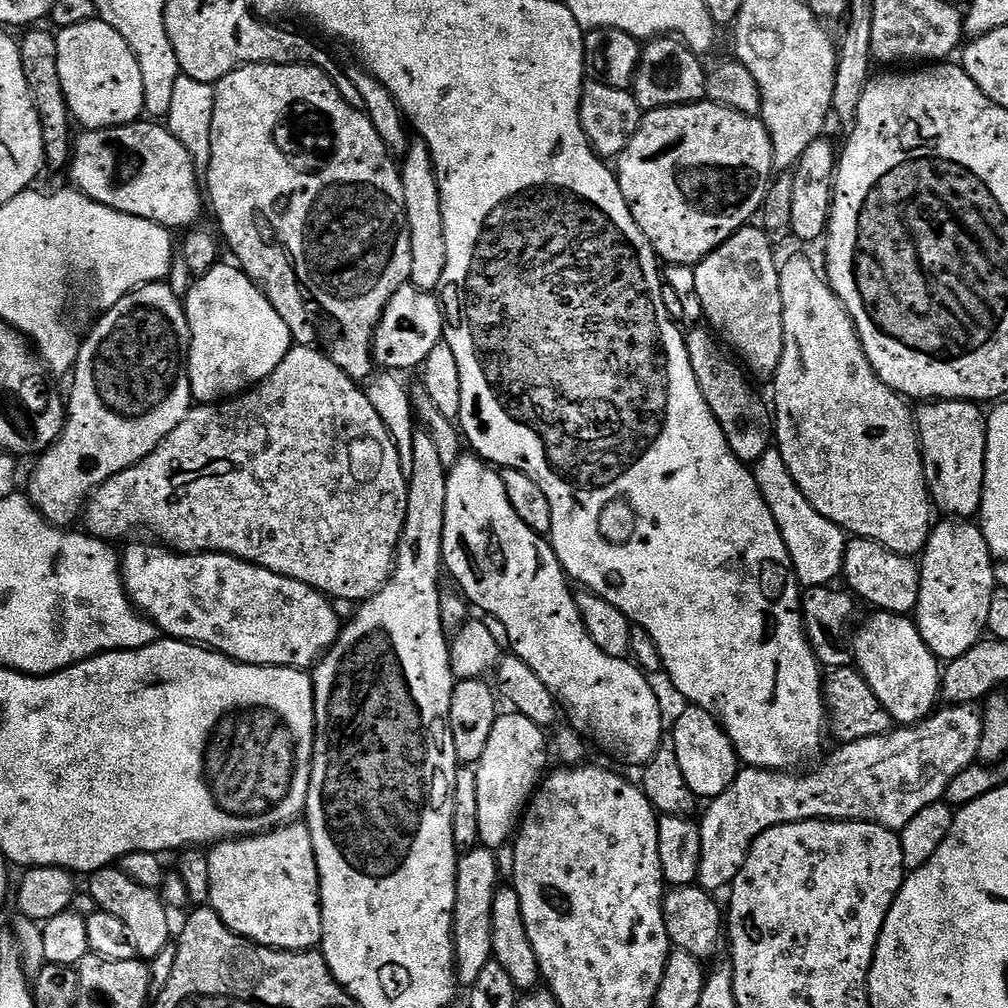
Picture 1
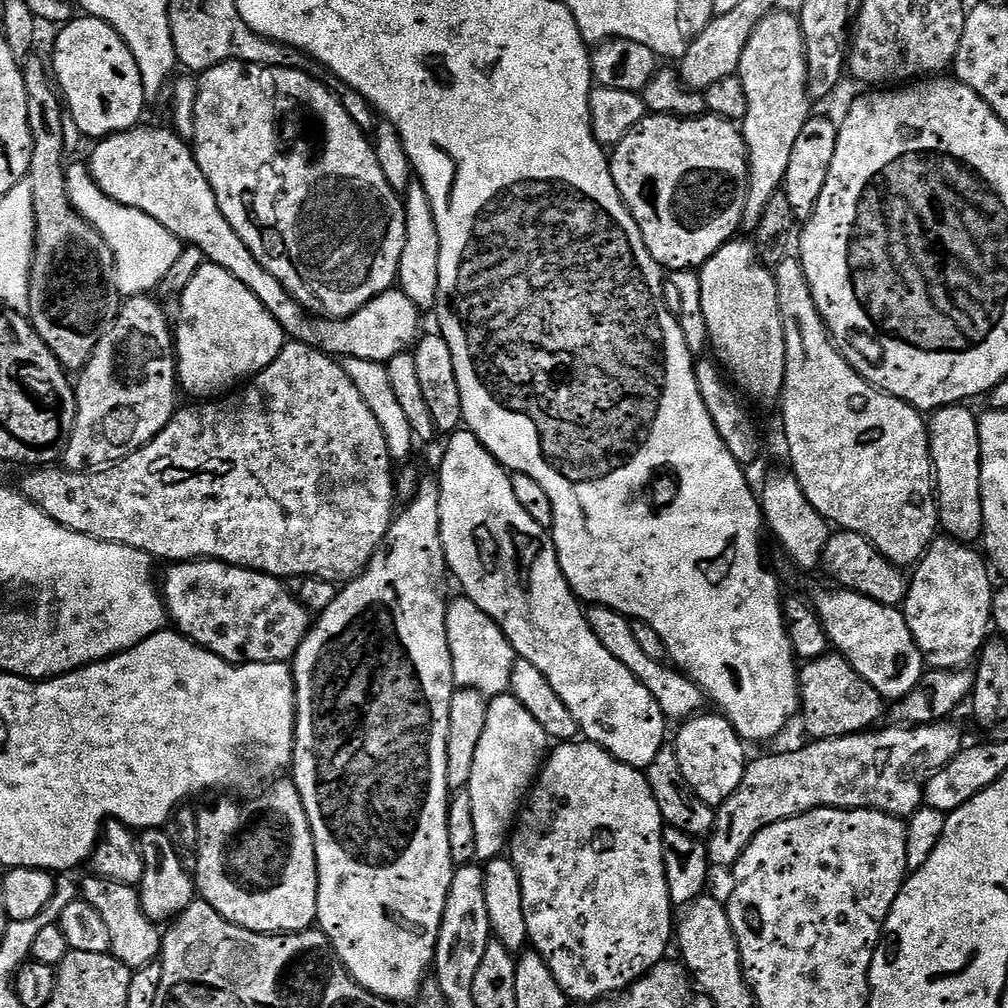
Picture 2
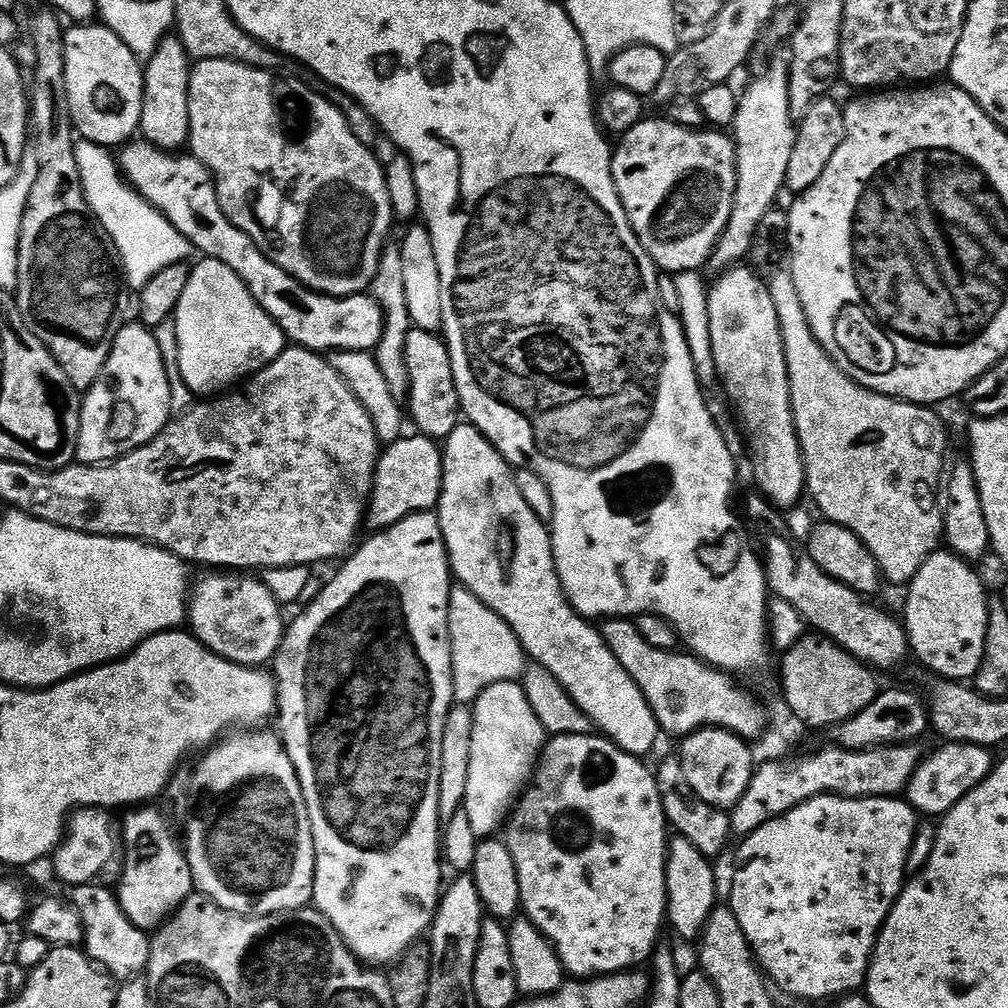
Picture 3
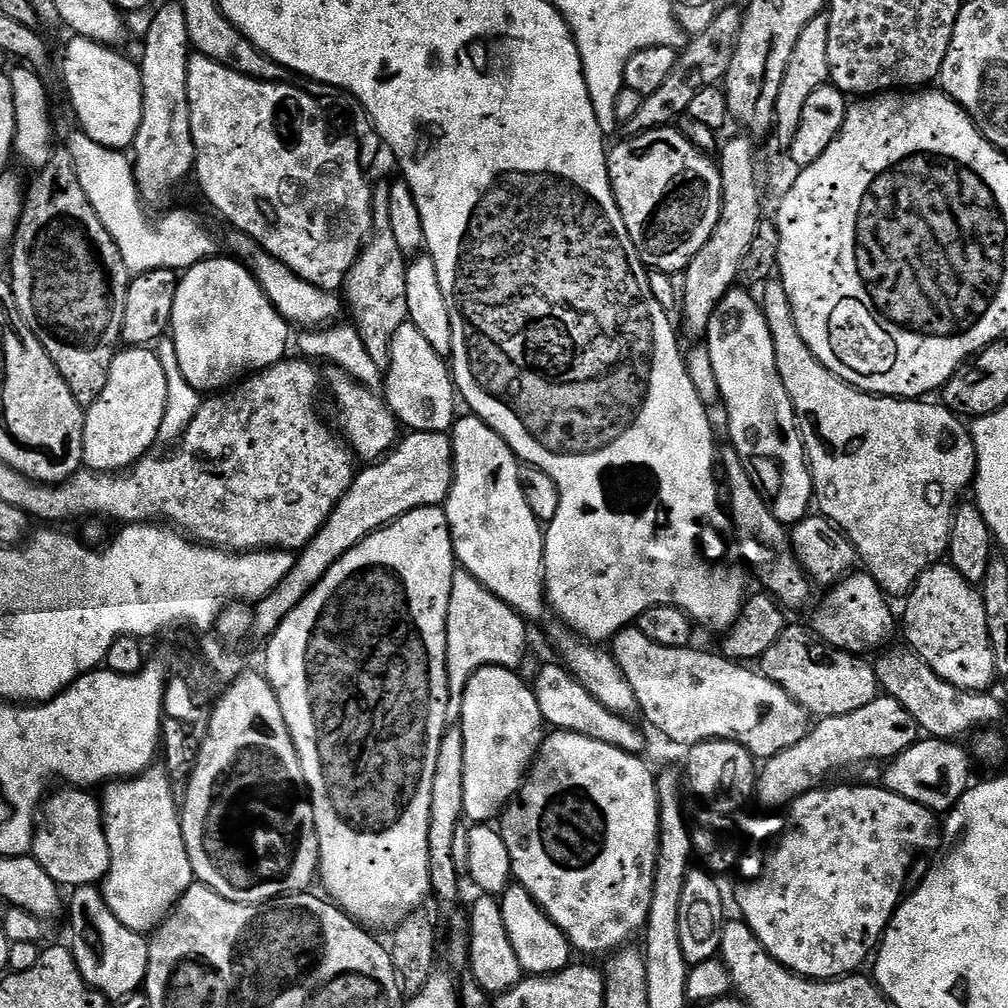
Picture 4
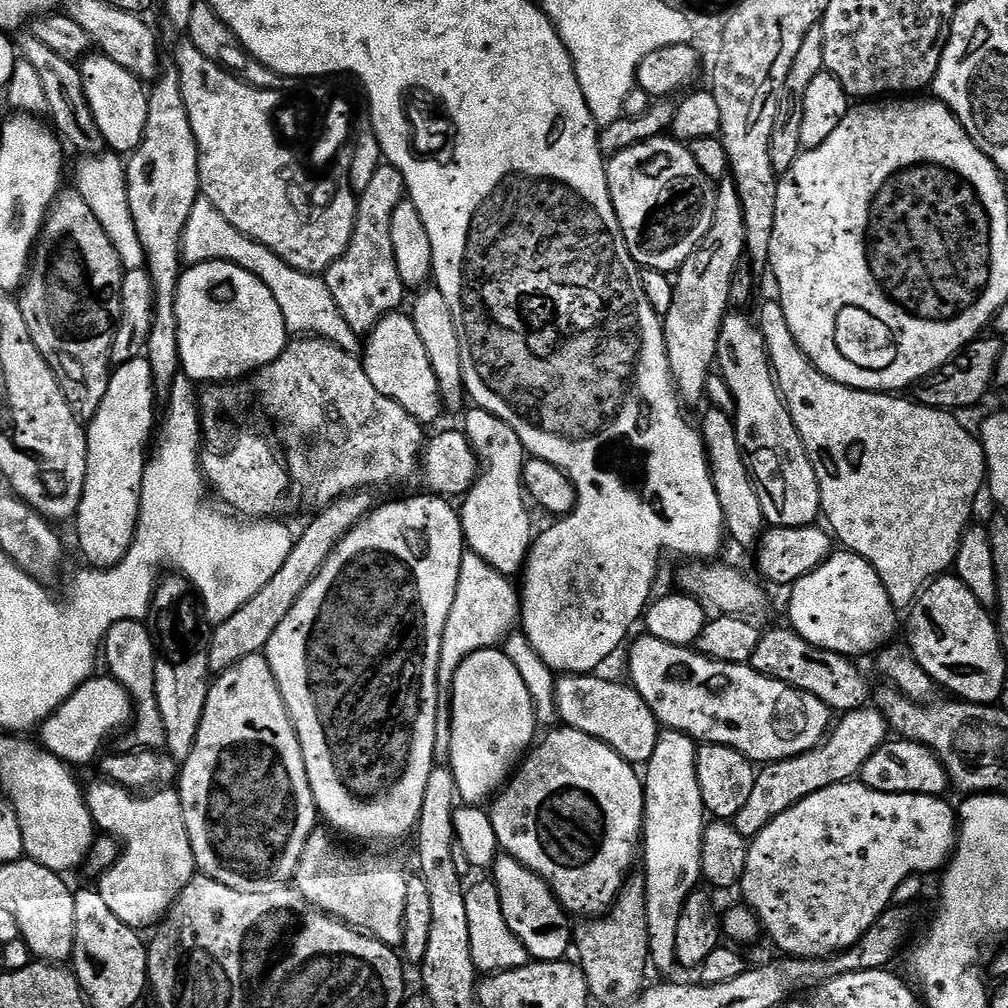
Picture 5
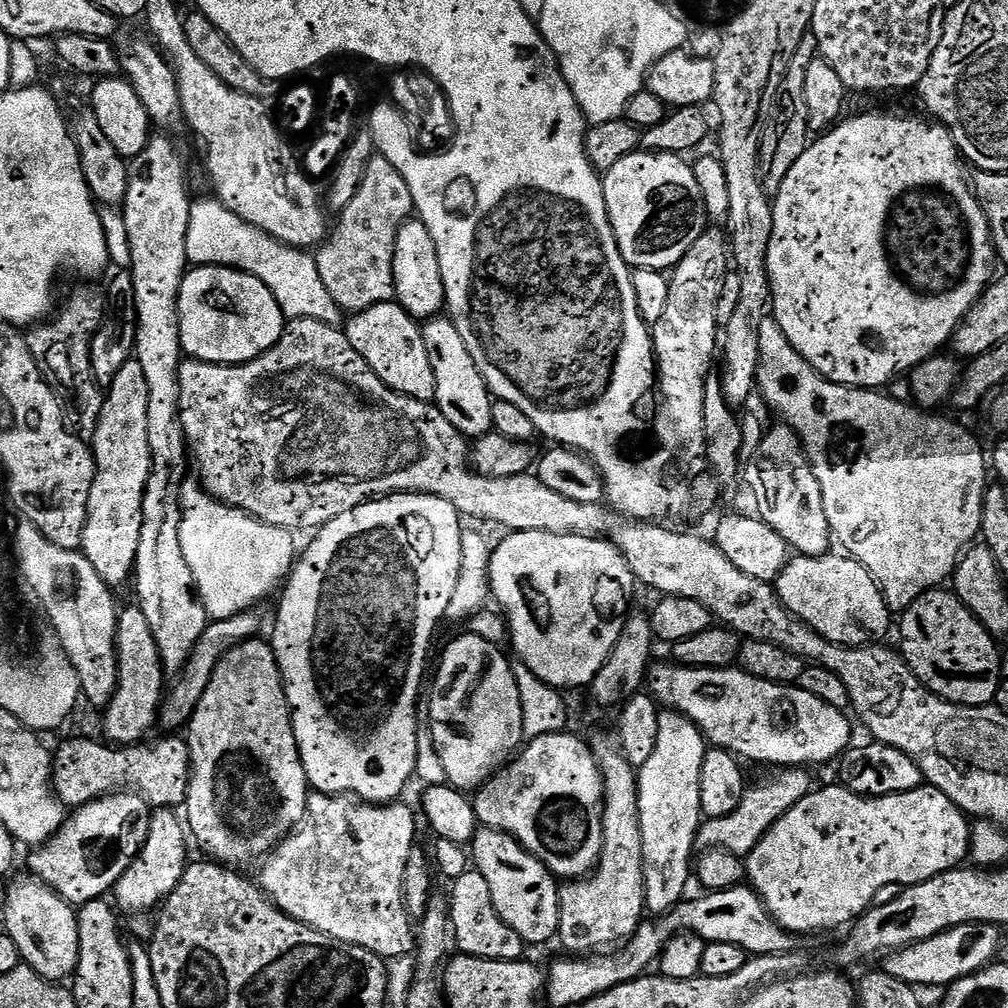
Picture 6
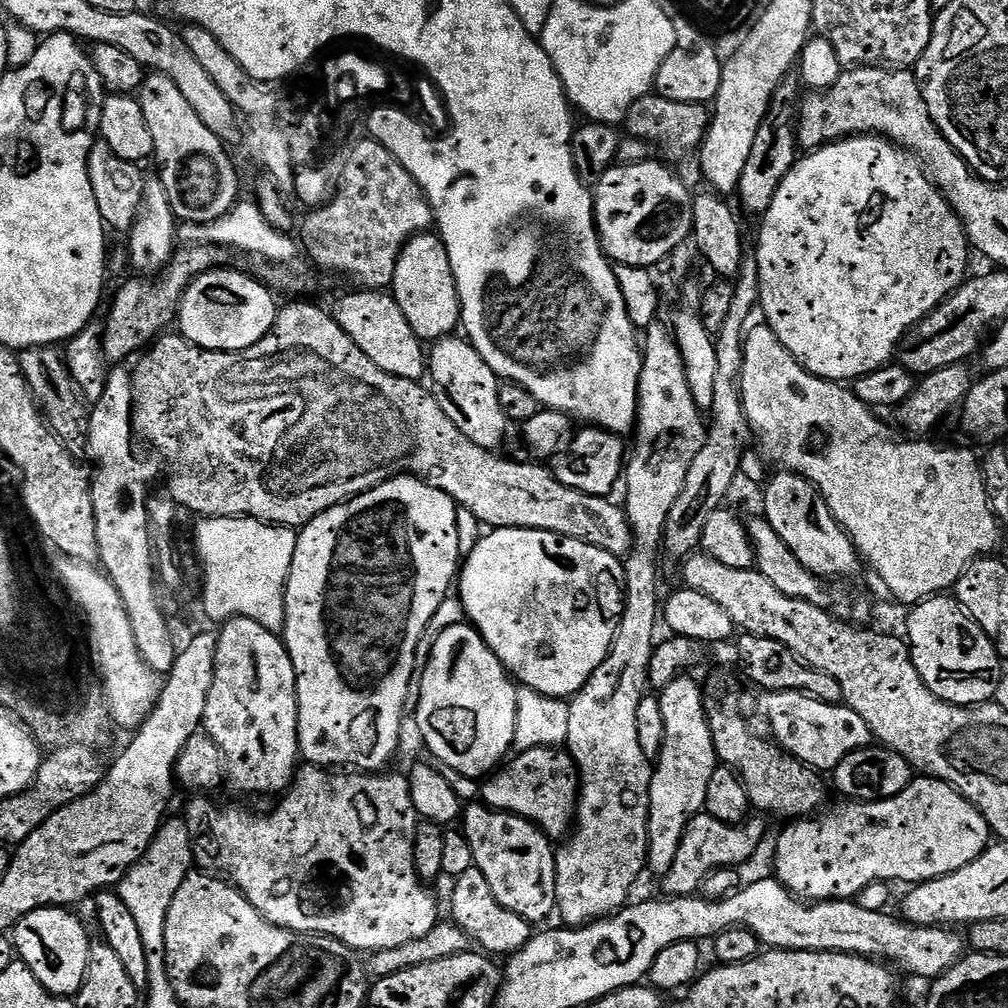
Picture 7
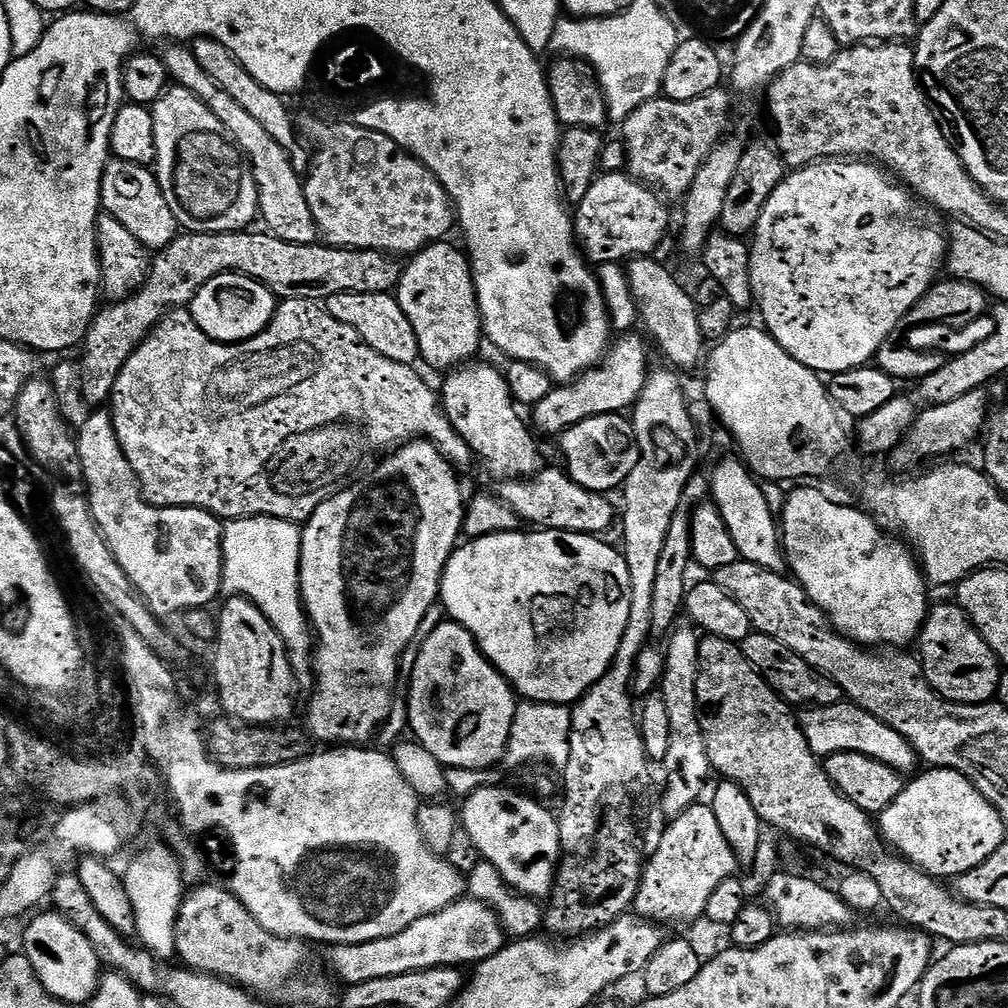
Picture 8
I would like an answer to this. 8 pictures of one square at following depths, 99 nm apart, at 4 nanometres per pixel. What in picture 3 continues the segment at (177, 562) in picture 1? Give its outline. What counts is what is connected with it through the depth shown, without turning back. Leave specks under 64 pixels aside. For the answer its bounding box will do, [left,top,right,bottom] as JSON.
[186,574,286,668]

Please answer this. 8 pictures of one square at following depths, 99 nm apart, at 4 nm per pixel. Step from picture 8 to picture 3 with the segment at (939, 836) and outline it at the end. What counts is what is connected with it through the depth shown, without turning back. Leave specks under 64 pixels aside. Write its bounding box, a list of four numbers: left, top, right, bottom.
[730,796,918,1001]

